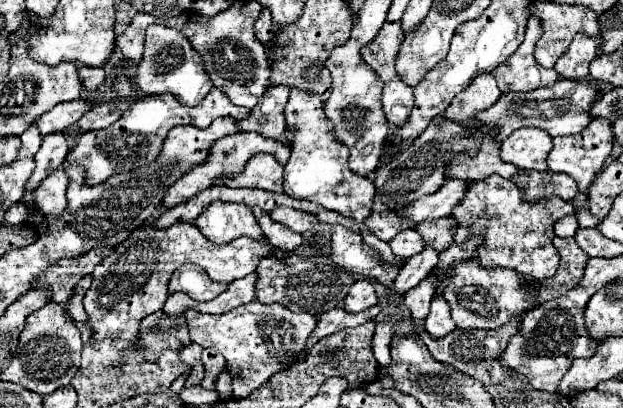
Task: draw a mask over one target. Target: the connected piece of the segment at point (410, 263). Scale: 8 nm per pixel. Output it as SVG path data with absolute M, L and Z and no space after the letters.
M423 249L419 255L407 259L405 267L395 279L395 291L405 293L411 287L419 285L419 281L423 281L423 277L427 277L427 273L431 273L437 267L437 263L439 263L439 253L435 253L433 249Z

